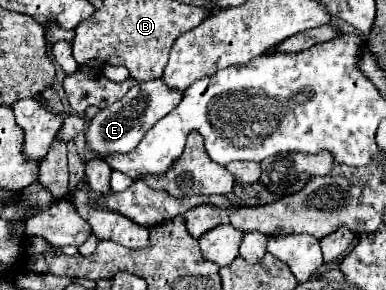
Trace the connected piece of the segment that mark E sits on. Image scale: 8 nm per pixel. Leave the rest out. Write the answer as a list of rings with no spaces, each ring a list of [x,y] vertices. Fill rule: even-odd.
[[[158,80],[140,82],[140,84],[132,86],[130,92],[120,102],[106,106],[90,120],[88,130],[86,130],[86,146],[92,152],[96,152],[98,158],[104,158],[108,154],[118,154],[118,152],[120,154],[132,152],[138,146],[138,142],[144,138],[146,130],[152,128],[170,110],[174,110],[174,106],[178,106],[180,98],[182,98],[180,90],[170,90],[168,86],[164,86]]]

